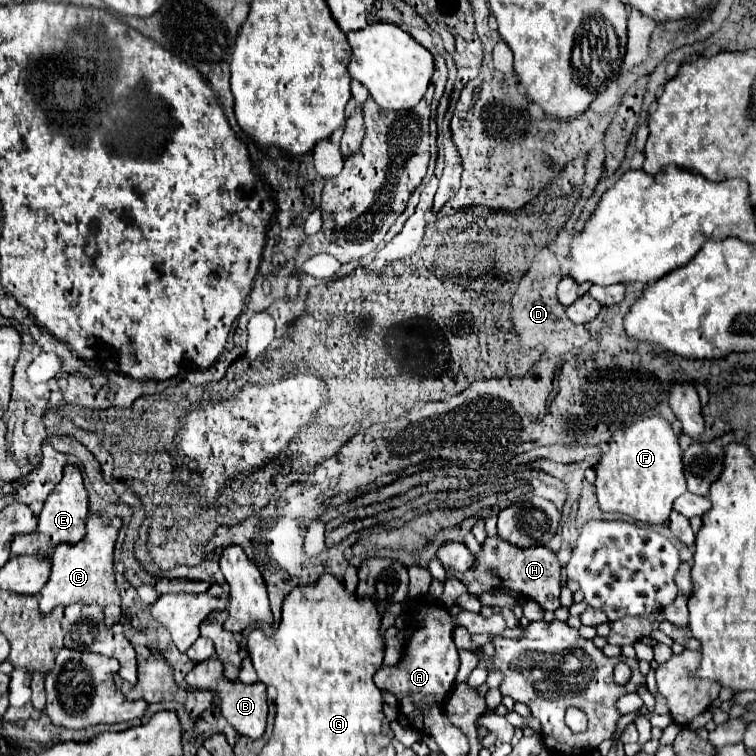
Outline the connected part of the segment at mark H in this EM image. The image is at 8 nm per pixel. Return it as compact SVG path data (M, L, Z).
M499 537L485 539L483 551L475 555L475 567L465 575L457 575L467 587L471 595L479 595L489 589L511 589L517 595L529 597L537 601L543 609L555 611L559 609L559 573L561 567L557 563L557 555L551 553L547 547L533 547L533 549L519 549Z

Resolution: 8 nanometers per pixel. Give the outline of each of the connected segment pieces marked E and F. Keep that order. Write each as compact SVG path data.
M67 465L63 471L63 479L61 483L55 487L55 491L51 491L51 495L47 497L43 511L39 513L39 525L35 529L35 533L31 535L17 535L11 543L11 553L15 557L21 555L39 555L39 557L47 557L59 543L79 543L85 535L85 519L87 519L87 491L83 485L83 477L81 471L75 465Z
M647 417L615 431L609 451L601 457L595 471L599 507L631 515L635 521L647 525L667 523L673 501L687 491L679 433L663 417Z

